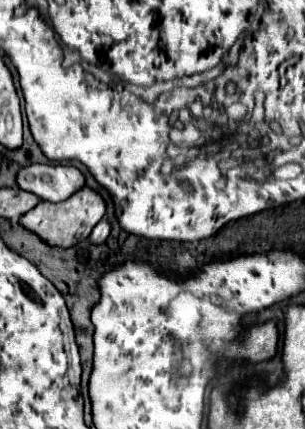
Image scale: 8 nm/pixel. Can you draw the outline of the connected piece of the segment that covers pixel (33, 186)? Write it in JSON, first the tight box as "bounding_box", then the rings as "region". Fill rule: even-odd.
{"bounding_box":[17,165,85,201],"region":[[[27,165],[17,175],[17,185],[23,191],[39,195],[43,201],[65,201],[85,185],[85,175],[73,165]]]}

